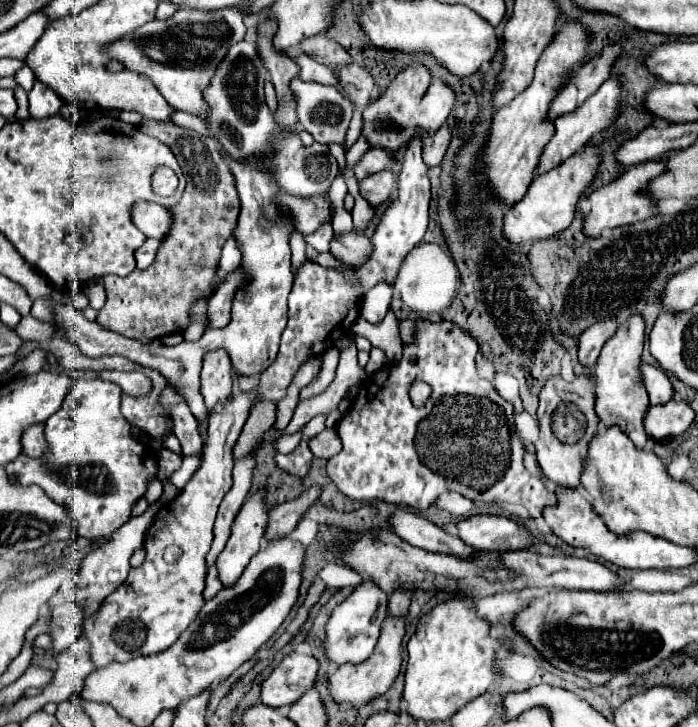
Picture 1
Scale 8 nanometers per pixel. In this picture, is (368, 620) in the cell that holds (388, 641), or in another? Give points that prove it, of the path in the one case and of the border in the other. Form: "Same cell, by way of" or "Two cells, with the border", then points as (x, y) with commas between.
Two cells, with the border (334, 668), (343, 664), (361, 664), (361, 662), (369, 658), (377, 645), (383, 624), (388, 617)

